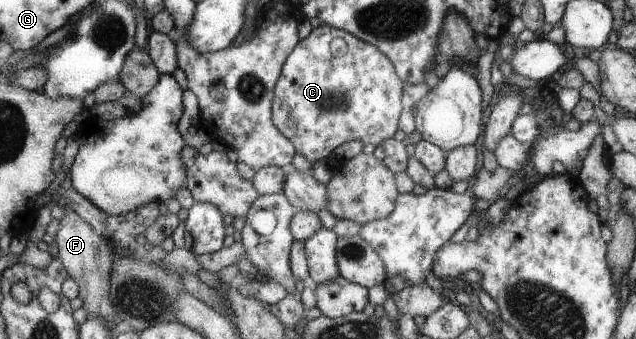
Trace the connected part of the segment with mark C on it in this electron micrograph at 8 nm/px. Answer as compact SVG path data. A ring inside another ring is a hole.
M320 25L292 50L276 82L271 119L276 129L292 142L297 154L309 163L338 153L339 146L352 140L377 146L391 138L401 113L401 81L392 62L376 46L360 41L344 30Z

